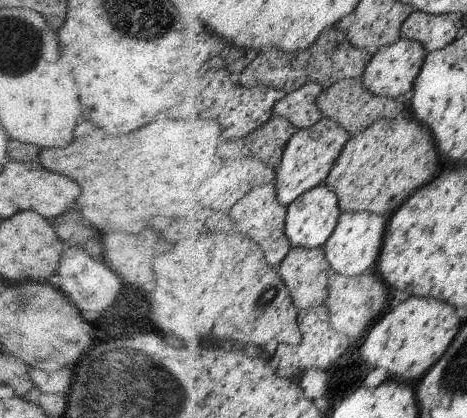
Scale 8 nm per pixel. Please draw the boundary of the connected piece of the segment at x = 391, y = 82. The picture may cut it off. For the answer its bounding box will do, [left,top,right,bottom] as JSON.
[364,38,429,99]

